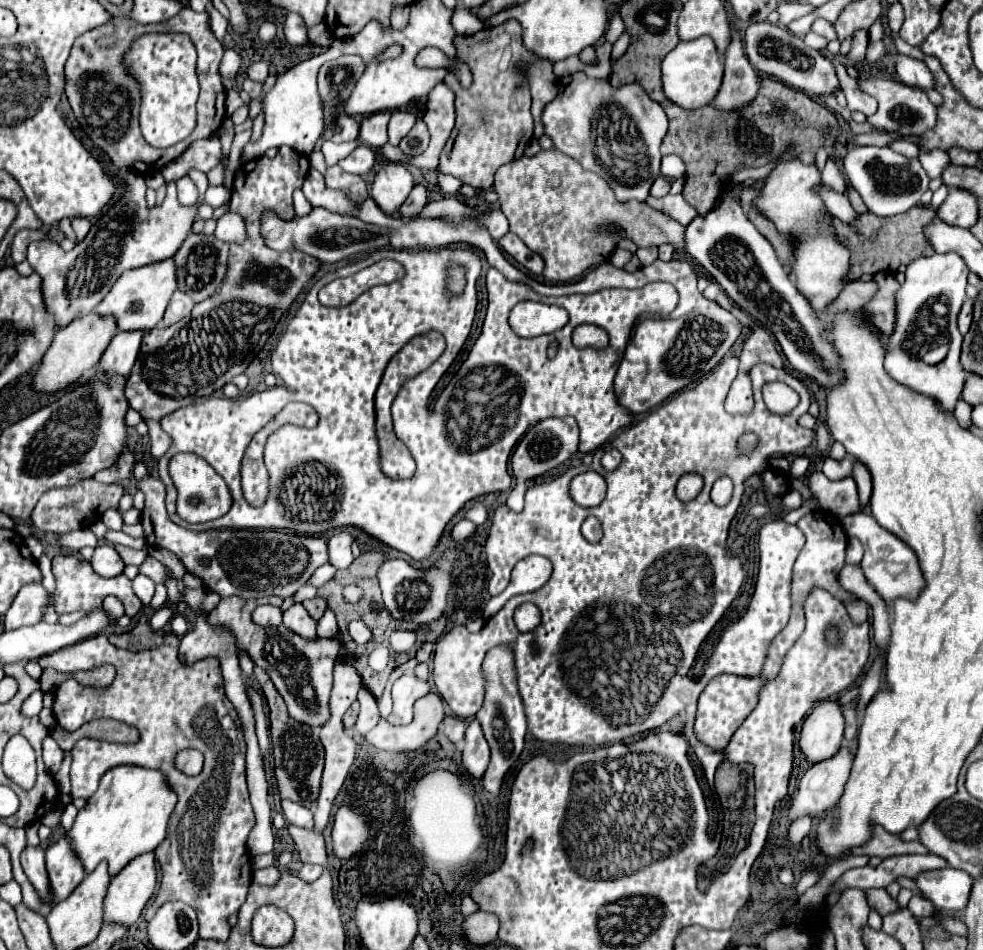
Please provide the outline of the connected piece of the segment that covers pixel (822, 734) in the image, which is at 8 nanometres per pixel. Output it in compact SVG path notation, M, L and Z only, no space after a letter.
M822 700L806 718L800 734L800 750L810 764L834 756L842 744L844 716L838 700Z

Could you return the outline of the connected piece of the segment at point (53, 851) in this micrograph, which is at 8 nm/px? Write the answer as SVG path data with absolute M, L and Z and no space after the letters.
M62 836L56 844L46 848L46 870L50 876L54 902L64 900L86 876L84 866L70 846L68 836Z

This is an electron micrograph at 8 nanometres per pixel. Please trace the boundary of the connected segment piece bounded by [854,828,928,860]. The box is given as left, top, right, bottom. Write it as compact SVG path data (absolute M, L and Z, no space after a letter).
M876 828L874 832L876 834L872 836L872 840L866 846L856 848L854 854L862 854L868 858L880 856L882 860L902 854L928 854L928 848L924 848L922 842L904 842L902 838L886 832L884 828Z

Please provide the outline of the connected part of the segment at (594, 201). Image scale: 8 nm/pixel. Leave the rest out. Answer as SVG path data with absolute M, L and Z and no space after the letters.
M556 148L542 150L532 158L522 156L512 164L504 164L496 172L494 190L496 186L498 186L498 200L502 212L510 222L510 232L518 234L530 250L542 254L546 262L544 278L550 282L570 282L582 278L588 268L608 260L610 252L616 248L616 242L620 238L630 238L638 248L662 246L662 244L674 244L676 250L684 248L682 224L678 224L664 212L656 212L646 202L638 202L638 200L616 202L616 198L612 196L612 188L604 180L600 180L600 176L584 170L576 160L564 156Z

